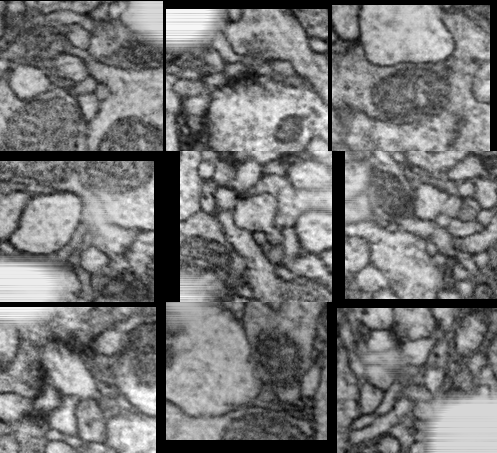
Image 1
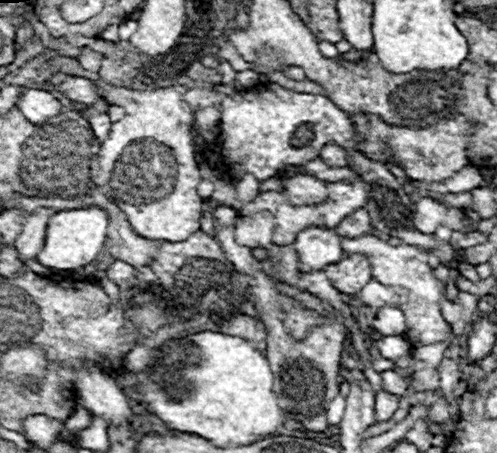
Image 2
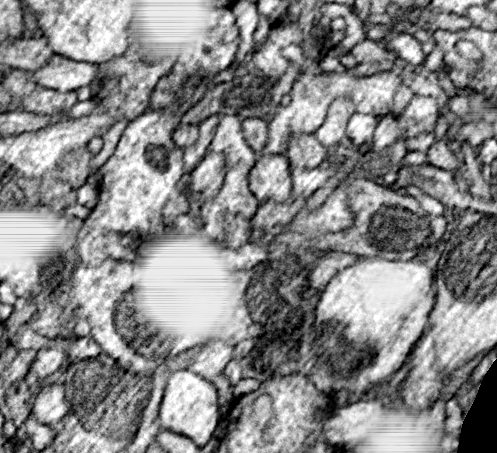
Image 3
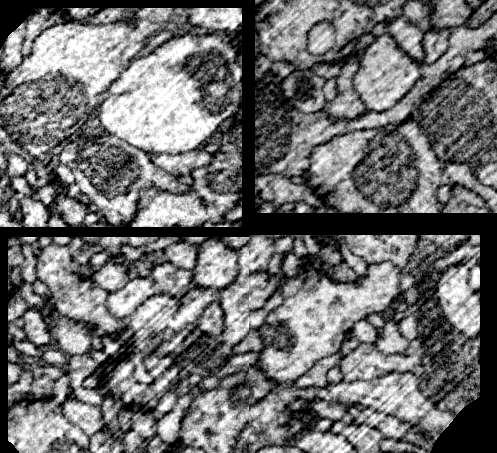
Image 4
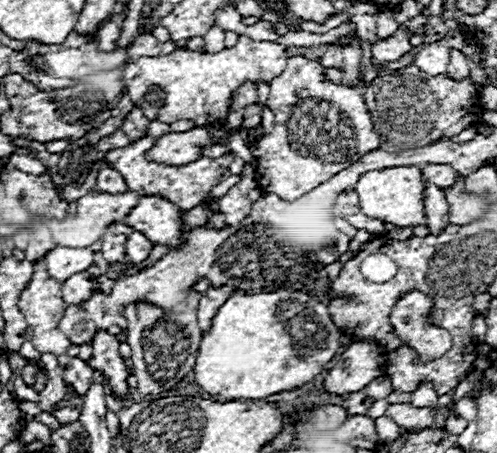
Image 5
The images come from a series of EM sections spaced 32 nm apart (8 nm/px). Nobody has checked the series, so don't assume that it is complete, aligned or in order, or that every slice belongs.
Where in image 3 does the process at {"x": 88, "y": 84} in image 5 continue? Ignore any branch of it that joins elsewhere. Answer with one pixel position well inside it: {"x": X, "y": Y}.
{"x": 211, "y": 37}

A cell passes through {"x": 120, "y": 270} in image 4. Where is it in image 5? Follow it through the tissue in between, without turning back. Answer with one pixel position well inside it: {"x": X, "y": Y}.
{"x": 78, "y": 287}

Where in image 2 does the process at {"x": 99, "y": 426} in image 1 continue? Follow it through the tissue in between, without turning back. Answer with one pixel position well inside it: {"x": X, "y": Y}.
{"x": 122, "y": 437}

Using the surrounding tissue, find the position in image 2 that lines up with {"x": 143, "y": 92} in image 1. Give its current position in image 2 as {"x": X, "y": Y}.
{"x": 156, "y": 112}

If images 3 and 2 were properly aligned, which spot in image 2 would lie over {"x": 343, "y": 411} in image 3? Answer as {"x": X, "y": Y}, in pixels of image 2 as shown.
{"x": 113, "y": 387}

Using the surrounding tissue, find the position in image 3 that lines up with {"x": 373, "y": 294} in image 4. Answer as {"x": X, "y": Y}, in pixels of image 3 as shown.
{"x": 95, "y": 233}

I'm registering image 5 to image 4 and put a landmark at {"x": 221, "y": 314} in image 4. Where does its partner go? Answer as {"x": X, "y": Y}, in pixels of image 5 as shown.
{"x": 119, "y": 179}

